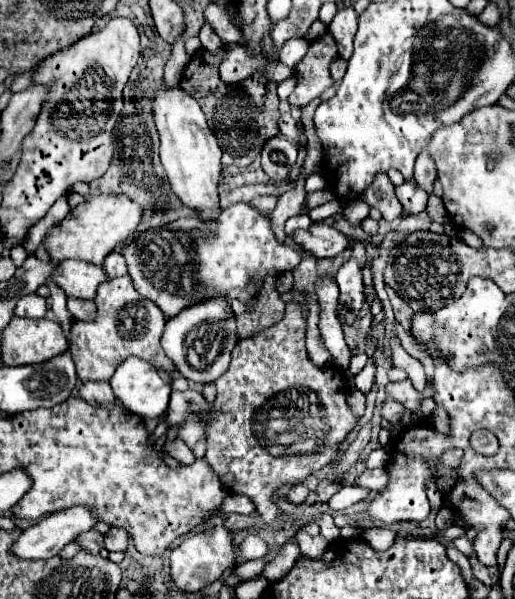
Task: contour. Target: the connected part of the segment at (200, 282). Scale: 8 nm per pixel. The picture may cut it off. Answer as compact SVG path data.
M249 203L225 207L211 221L203 221L199 215L185 217L183 229L147 229L123 247L123 255L137 293L157 303L165 317L175 317L183 309L215 297L229 299L233 289L253 283L257 293L245 301L251 311L267 275L293 271L301 263L301 253L281 243L271 229L271 219Z

